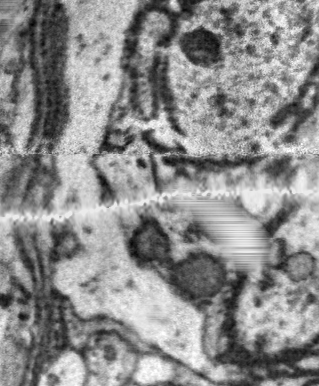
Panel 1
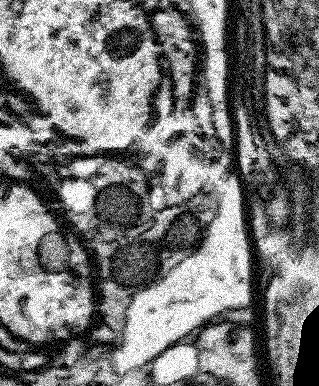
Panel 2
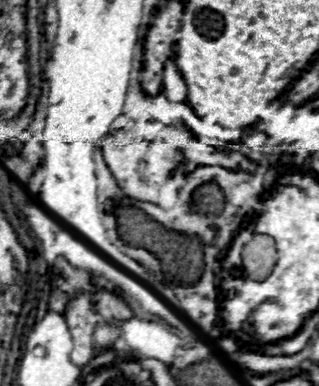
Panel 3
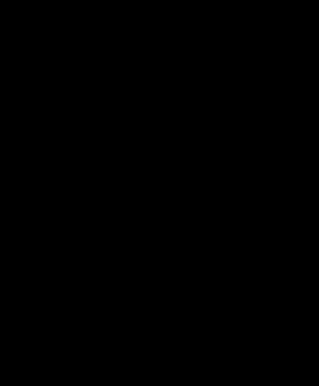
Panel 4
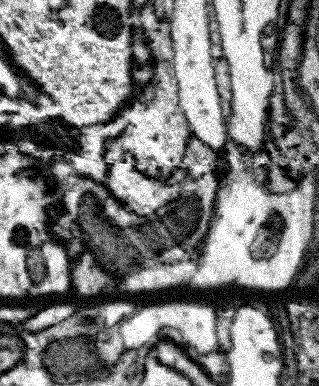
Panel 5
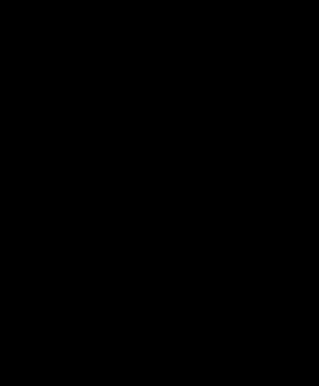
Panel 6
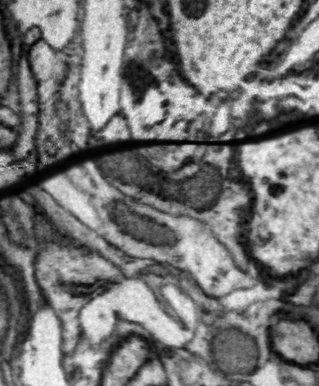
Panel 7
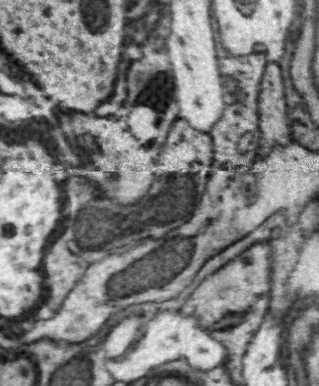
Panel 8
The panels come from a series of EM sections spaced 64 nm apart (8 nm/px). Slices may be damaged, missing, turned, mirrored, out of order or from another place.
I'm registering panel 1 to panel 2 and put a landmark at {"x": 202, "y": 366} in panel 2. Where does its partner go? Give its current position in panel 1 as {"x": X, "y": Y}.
{"x": 133, "y": 370}

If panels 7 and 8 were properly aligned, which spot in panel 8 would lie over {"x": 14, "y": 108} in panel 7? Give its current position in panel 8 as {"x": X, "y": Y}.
{"x": 284, "y": 115}

